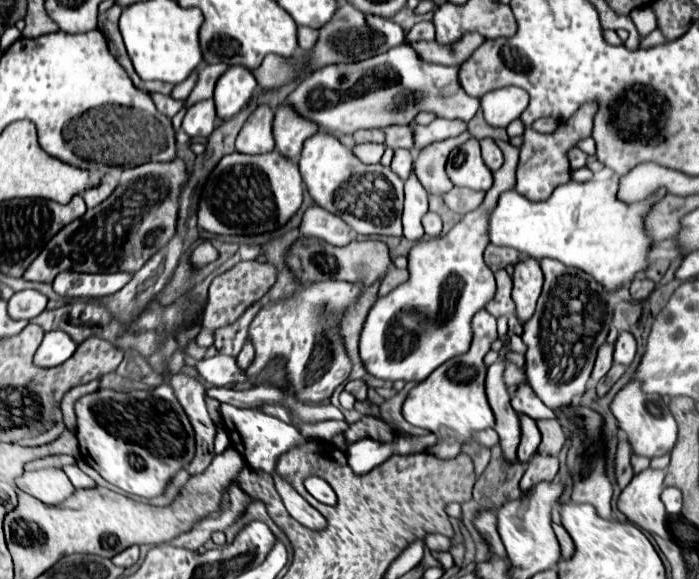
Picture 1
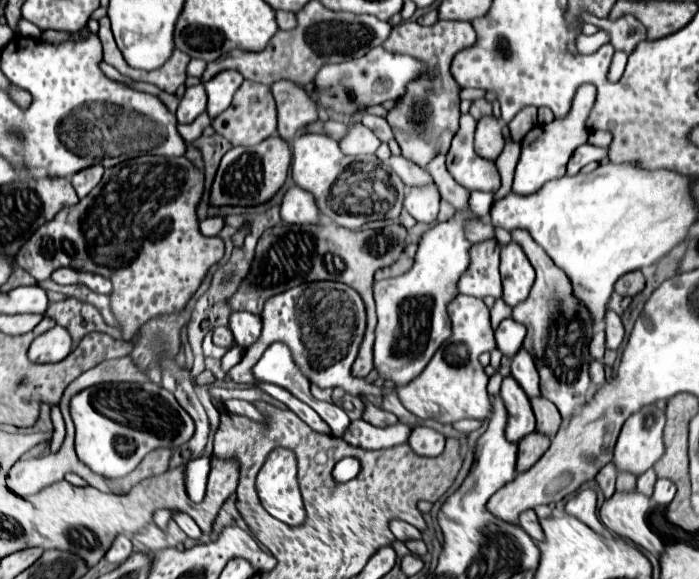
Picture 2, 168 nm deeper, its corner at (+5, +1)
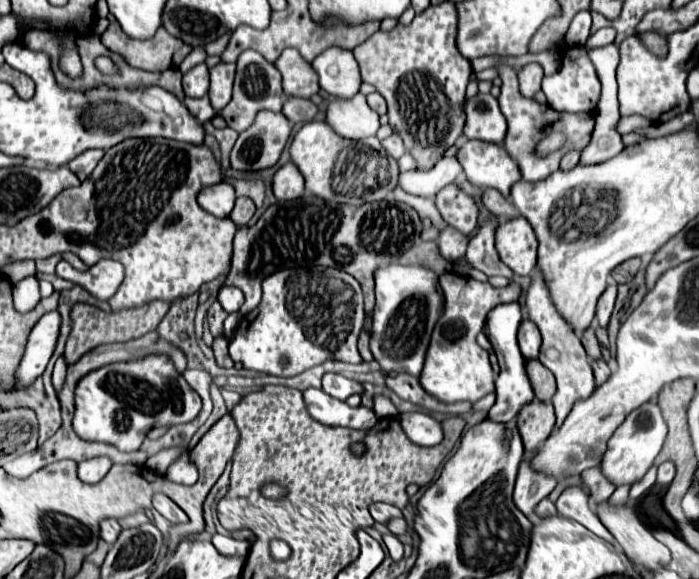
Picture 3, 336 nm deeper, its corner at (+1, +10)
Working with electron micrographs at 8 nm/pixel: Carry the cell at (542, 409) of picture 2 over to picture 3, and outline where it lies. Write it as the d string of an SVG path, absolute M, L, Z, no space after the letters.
M534 358L526 360L524 364L526 364L526 374L528 374L528 380L532 384L536 398L542 402L550 400L556 390L556 380L550 374L550 370L546 370L546 366L542 366L540 360L534 360Z

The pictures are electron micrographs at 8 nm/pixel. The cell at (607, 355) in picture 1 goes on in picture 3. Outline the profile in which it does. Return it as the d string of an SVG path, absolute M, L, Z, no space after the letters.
M602 358L592 362L592 370L594 370L594 382L596 382L596 386L604 384L610 378L610 368L608 368L608 364Z

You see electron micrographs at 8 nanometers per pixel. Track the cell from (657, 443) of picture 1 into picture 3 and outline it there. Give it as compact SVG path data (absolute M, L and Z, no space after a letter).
M646 402L638 410L632 410L630 416L626 416L626 420L610 436L606 454L602 456L602 462L600 462L602 474L606 474L606 478L610 478L610 482L616 482L616 486L638 482L648 472L654 458L658 456L658 452L664 444L666 432L668 432L666 422L656 404Z

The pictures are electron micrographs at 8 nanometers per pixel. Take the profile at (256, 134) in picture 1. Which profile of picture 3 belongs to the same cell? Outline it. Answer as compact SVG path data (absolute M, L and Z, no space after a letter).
M244 50L236 62L236 80L234 80L232 100L220 112L220 116L228 122L230 128L234 128L236 132L244 132L254 122L254 116L258 110L266 108L272 112L280 112L282 110L282 94L284 94L282 80L280 80L276 66L272 62L266 62L266 58L262 58L262 54L258 54L254 50Z

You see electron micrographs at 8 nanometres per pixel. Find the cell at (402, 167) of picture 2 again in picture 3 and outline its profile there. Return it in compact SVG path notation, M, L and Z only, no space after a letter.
M392 134L392 136L388 136L386 140L382 140L382 146L384 146L384 150L392 156L392 158L400 158L406 150L404 150L404 144L402 144L402 138L398 136L398 134Z

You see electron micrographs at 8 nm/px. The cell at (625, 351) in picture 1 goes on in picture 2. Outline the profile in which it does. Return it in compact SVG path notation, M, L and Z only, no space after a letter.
M608 311L608 323L606 323L606 347L608 349L618 349L622 339L624 339L624 325L620 317L614 311Z

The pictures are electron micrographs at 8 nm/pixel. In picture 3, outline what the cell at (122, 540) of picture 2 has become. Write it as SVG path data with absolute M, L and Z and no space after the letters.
M106 518L100 522L100 538L104 538L108 544L112 544L120 534L120 524L114 518Z

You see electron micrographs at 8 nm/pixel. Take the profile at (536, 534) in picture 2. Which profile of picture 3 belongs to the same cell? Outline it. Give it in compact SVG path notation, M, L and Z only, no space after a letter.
M530 452L518 468L516 488L514 488L514 504L520 512L526 516L534 512L536 504L546 496L544 486L556 486L554 478L546 478L546 474L536 474L536 470L530 470L530 458L534 458L536 452Z

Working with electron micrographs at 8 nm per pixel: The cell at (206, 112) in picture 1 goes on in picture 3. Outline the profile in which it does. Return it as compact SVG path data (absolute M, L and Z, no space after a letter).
M206 62L196 64L184 74L184 92L192 98L202 98L208 94L208 66Z

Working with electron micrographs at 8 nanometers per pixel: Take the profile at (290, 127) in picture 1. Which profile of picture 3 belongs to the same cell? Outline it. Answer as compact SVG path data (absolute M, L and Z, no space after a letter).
M286 48L278 62L276 68L282 74L282 86L288 96L302 96L310 98L312 94L318 94L318 74L314 74L314 68L310 62L306 62L298 50Z

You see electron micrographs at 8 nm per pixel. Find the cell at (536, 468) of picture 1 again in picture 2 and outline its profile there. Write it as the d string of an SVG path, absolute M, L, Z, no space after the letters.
M530 433L526 435L520 443L518 443L518 463L516 463L516 471L528 471L544 453L546 447L550 447L550 439L542 433Z

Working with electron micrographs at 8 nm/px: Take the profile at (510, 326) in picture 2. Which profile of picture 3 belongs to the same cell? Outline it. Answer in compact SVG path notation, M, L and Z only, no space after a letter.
M518 302L498 304L486 316L486 336L488 336L490 344L492 344L494 354L498 356L498 364L500 364L500 374L496 378L496 402L494 402L494 406L490 408L490 412L486 416L488 420L494 420L494 422L510 422L510 420L514 420L518 416L518 410L534 398L532 386L530 386L526 370L524 370L524 358L520 354L518 340L516 340L516 332L518 332L520 320L522 320L522 314L520 314Z

